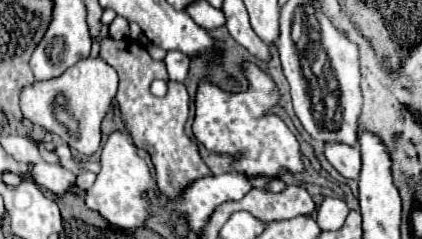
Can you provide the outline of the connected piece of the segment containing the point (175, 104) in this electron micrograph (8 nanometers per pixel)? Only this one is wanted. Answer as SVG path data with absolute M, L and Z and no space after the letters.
M106 35L100 43L100 59L114 67L120 77L116 101L120 105L122 119L134 145L150 153L145 159L153 176L156 167L156 183L160 193L168 199L178 199L192 181L210 175L210 169L200 157L196 141L184 133L190 113L190 97L184 83L170 83L166 97L154 97L150 93L150 83L154 79L168 79L166 65L164 61L154 61L144 47L132 41L114 41L110 35Z

